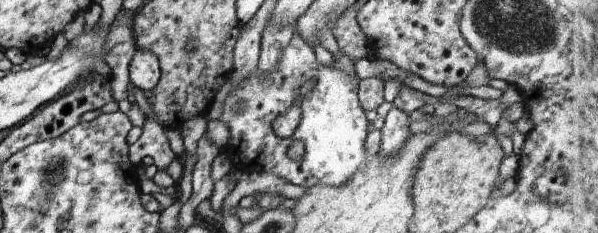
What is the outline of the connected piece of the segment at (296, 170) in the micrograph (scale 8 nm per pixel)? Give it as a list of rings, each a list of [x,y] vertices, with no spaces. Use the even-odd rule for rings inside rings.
[[[292,36],[290,43],[282,50],[276,66],[265,72],[256,67],[226,96],[218,120],[228,126],[230,137],[223,152],[236,171],[273,173],[300,188],[315,184],[337,186],[354,176],[354,172],[365,164],[368,157],[364,151],[364,141],[369,134],[369,121],[359,100],[359,83],[336,63],[337,61],[330,67],[318,63],[312,48],[302,38]],[[240,102],[244,102],[246,108],[243,113],[236,113],[235,106]],[[294,104],[300,106],[301,123],[292,136],[280,138],[273,132],[272,123],[280,115],[288,113]],[[296,140],[302,140],[306,146],[306,155],[302,161],[292,161],[286,154],[290,144]]]

